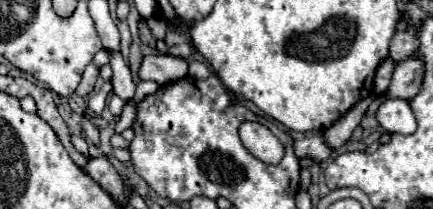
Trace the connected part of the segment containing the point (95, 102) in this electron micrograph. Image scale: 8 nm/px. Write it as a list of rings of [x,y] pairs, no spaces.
[[[106,81],[106,83],[102,85],[102,89],[90,95],[89,108],[96,113],[101,113],[104,109],[104,101],[108,93],[112,93],[112,81]]]

